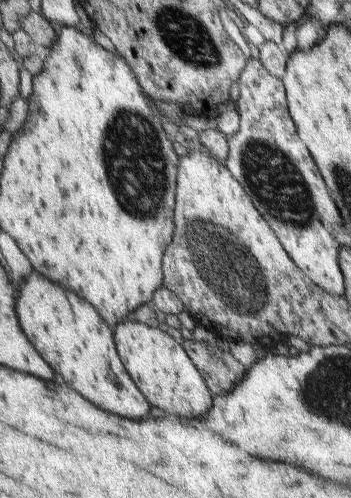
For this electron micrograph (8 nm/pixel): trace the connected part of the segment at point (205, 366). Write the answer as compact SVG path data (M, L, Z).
M195 340L183 341L187 346L187 354L195 358L195 366L203 370L203 378L207 378L206 386L211 386L211 393L227 392L242 380L245 369L229 352L219 350L217 346L207 345Z

